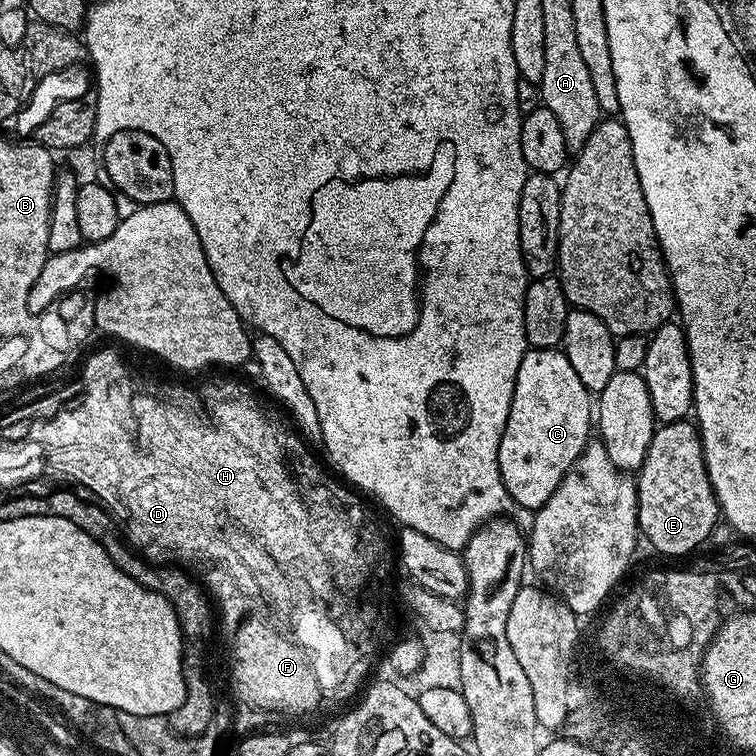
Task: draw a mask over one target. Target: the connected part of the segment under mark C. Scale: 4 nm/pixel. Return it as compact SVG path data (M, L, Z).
M529 348L518 366L510 414L498 446L500 477L513 505L541 508L558 490L558 482L574 466L594 432L594 396L570 366L563 351Z

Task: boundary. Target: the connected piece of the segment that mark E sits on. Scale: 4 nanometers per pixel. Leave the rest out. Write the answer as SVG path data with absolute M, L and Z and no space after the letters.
M685 418L674 422L673 424L660 424L655 434L652 435L650 446L646 450L646 458L642 462L642 466L638 469L638 475L635 477L636 493L638 494L638 522L640 523L640 532L661 552L664 556L684 556L687 552L692 552L696 547L703 545L708 536L713 535L717 531L716 523L721 523L722 517L720 507L716 501L714 490L710 486L710 478L706 470L706 462L704 461L704 451L702 450L702 442L700 441L700 429L696 427L691 419Z

